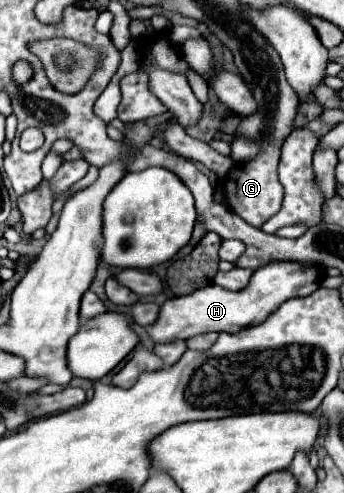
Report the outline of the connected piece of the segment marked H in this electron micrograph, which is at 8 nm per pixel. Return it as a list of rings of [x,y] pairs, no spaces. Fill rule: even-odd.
[[[265,264],[255,270],[247,288],[231,292],[219,288],[217,284],[209,284],[207,288],[195,290],[185,296],[167,298],[159,310],[159,316],[151,328],[147,326],[147,334],[155,344],[167,344],[175,340],[189,340],[197,334],[207,332],[239,332],[247,326],[261,324],[275,308],[279,308],[285,300],[295,296],[307,296],[319,288],[321,270],[307,268],[307,264]]]

